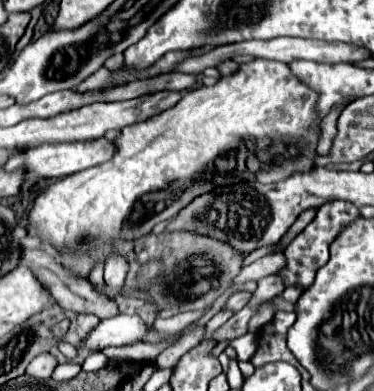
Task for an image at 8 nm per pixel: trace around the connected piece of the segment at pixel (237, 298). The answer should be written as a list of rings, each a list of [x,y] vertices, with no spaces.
[[[234,292],[230,298],[228,298],[228,302],[224,304],[224,308],[222,310],[232,310],[232,312],[238,312],[238,310],[242,310],[244,306],[246,306],[246,302],[250,300],[250,292]]]

